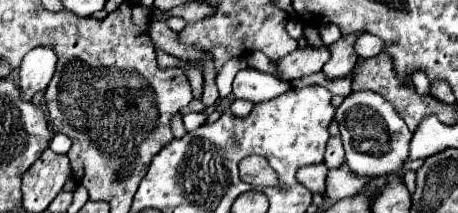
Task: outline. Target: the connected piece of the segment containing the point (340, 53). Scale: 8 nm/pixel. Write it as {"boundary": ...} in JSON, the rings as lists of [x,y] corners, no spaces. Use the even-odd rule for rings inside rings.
{"boundary":[[[357,32],[357,34],[351,34],[349,38],[339,38],[337,42],[333,42],[329,46],[329,52],[331,52],[331,58],[329,62],[323,66],[323,74],[329,76],[329,78],[339,78],[339,76],[347,76],[355,64],[357,64],[357,52],[353,50],[353,44],[355,40],[361,36],[363,32]]]}

